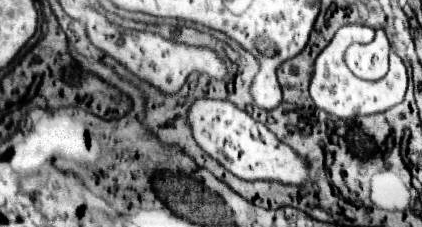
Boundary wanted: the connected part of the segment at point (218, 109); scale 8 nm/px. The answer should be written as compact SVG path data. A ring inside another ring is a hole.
M209 98L193 102L189 108L189 124L197 144L231 174L243 180L273 180L291 186L301 186L309 180L309 162L267 130L265 124L253 120L245 110L231 102ZM249 124L253 124L253 130Z

